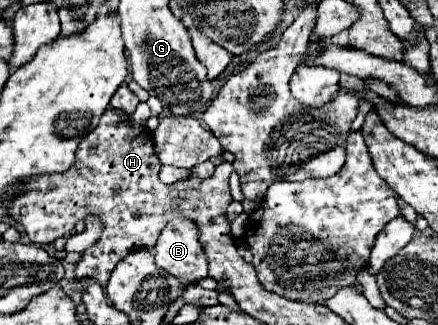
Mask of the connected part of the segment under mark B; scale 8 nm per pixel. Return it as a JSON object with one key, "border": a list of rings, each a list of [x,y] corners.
{"border":[[[175,216],[161,232],[155,250],[155,264],[175,276],[183,286],[207,278],[207,256],[197,240],[197,226]]]}

